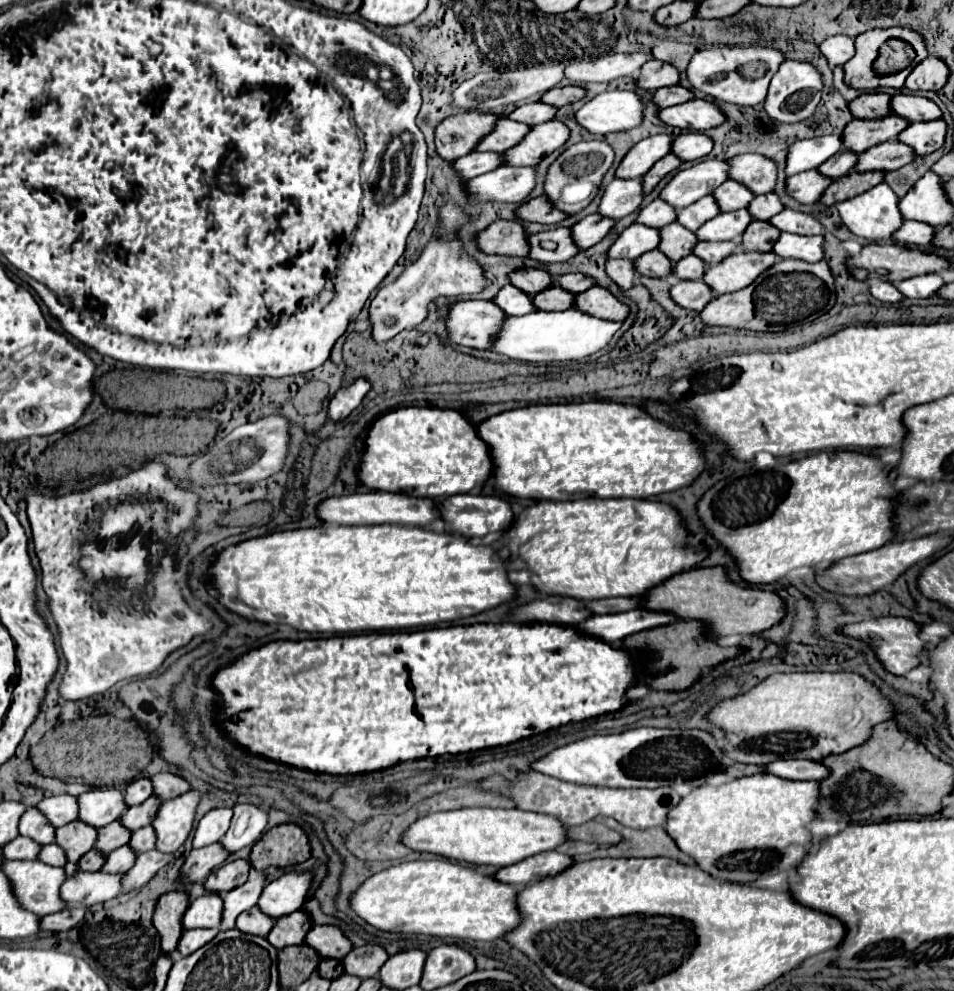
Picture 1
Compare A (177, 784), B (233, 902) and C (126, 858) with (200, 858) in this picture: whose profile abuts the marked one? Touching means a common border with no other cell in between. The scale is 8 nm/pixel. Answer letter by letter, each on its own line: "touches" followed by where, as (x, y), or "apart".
A: apart
B: apart
C: apart

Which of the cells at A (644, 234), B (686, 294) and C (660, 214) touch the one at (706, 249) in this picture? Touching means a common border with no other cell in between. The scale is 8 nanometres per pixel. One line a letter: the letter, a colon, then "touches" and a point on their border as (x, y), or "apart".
A: apart
B: apart
C: apart

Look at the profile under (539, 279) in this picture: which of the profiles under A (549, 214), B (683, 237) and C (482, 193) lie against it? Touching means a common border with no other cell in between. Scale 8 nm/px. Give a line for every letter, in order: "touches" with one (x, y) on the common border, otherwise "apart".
A: apart
B: apart
C: apart

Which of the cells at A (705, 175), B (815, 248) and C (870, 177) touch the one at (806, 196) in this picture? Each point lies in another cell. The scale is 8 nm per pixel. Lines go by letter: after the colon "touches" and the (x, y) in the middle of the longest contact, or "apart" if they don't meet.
A: apart
B: apart
C: touches (826, 190)

